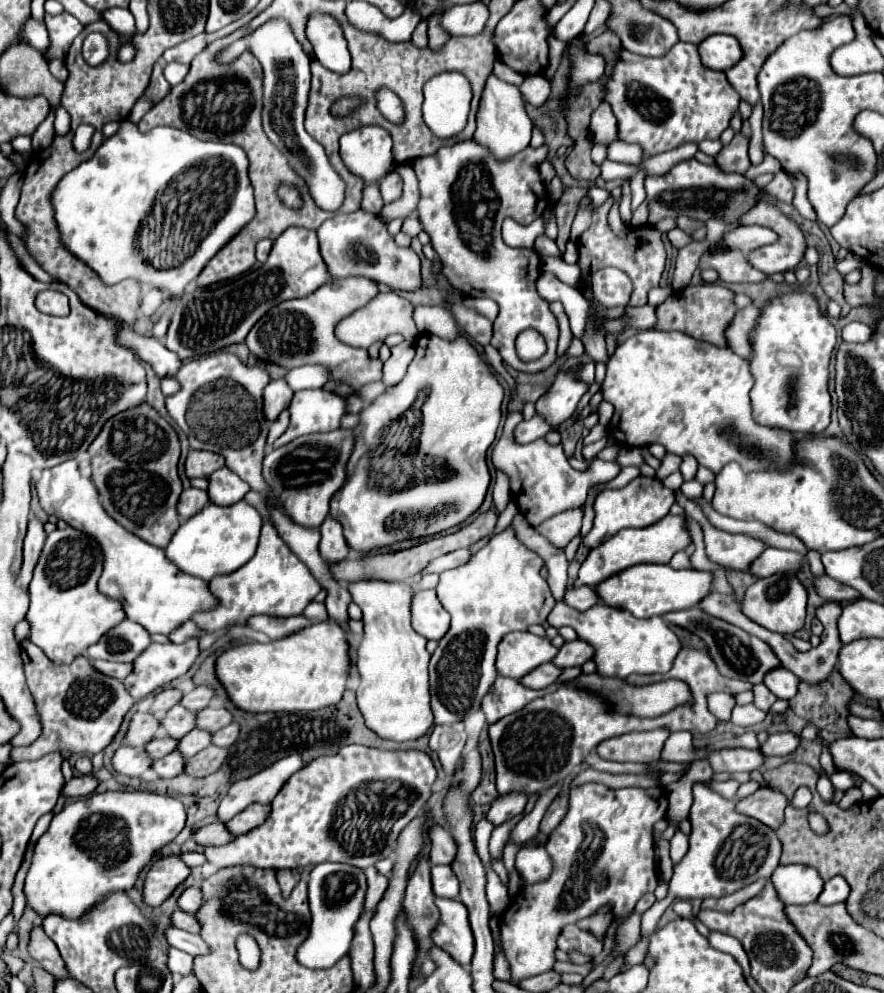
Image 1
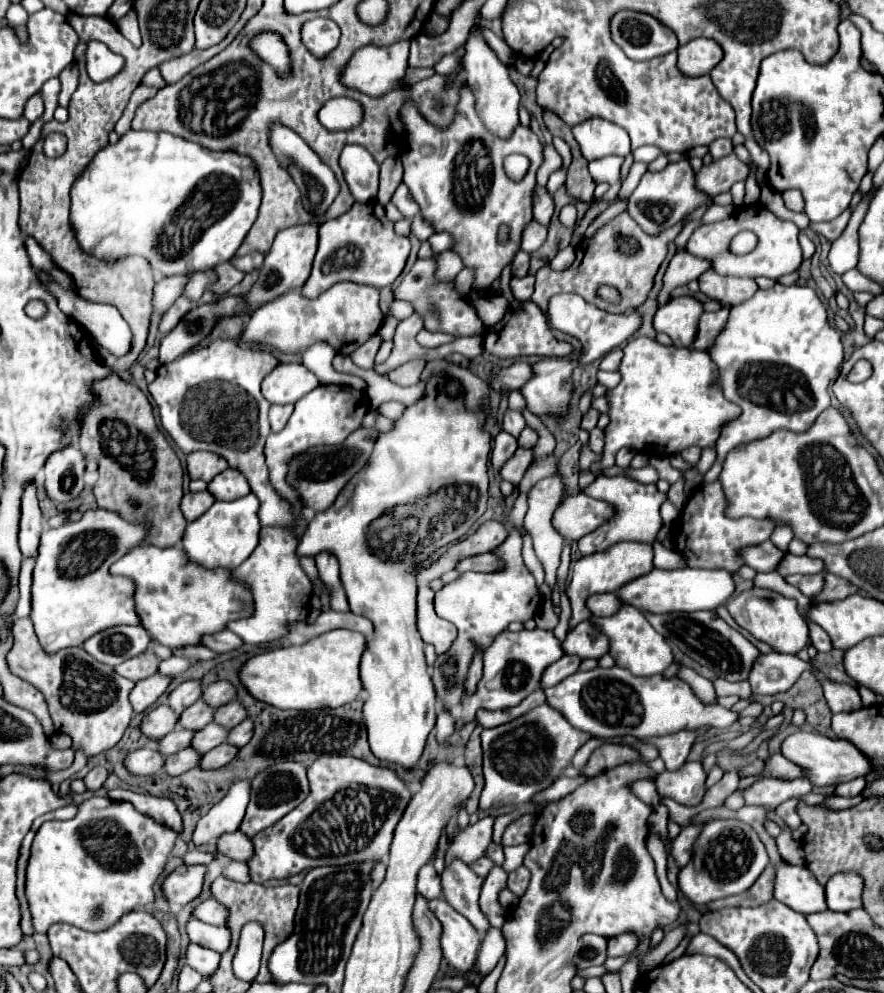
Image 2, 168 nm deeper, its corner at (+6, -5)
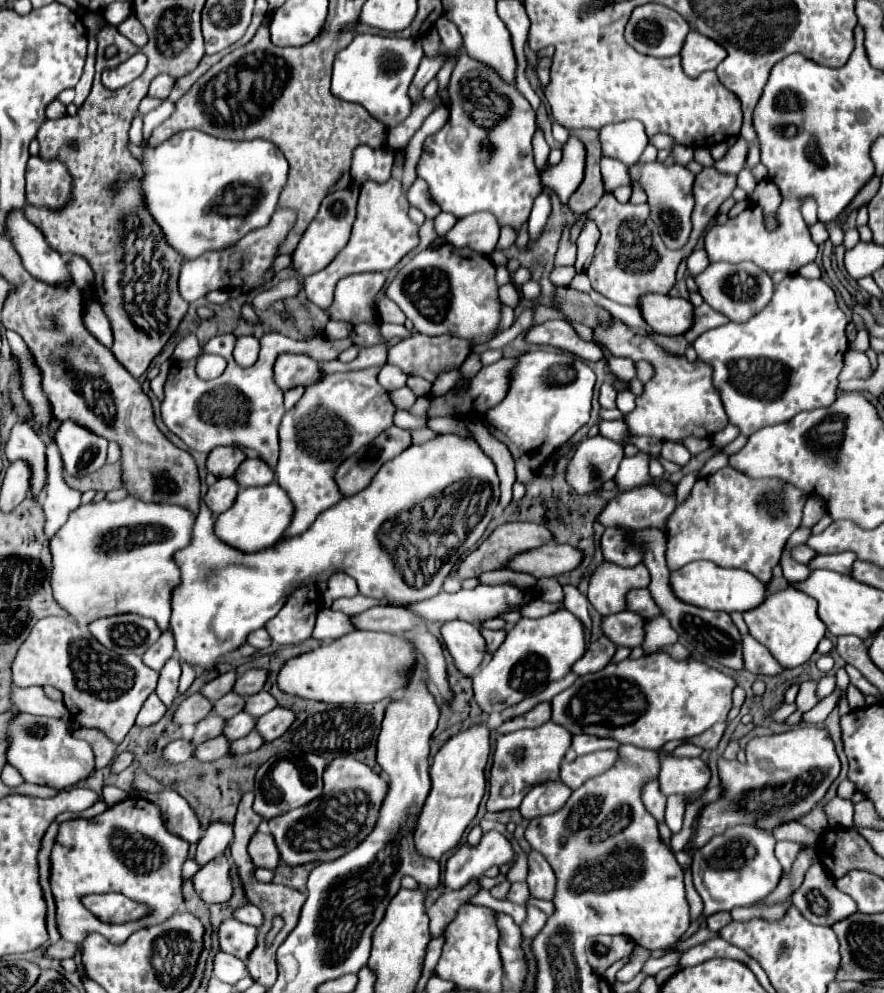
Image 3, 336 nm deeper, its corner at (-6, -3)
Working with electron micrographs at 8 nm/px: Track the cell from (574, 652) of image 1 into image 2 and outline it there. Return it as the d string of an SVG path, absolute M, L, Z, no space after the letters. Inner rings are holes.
M585 620L567 634L567 640L563 642L563 652L571 654L571 656L579 656L581 660L585 660L585 658L597 660L603 654L607 654L607 650L609 650L607 644L609 644L609 640L603 634L595 632L591 628L591 624Z

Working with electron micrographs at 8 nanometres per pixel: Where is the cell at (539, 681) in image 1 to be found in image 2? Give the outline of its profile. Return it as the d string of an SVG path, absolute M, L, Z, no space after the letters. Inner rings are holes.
M563 656L561 660L553 662L551 666L545 668L543 676L541 676L541 688L551 688L555 684L559 684L561 680L565 680L567 676L575 674L577 672L577 666L579 666L579 658L577 656Z

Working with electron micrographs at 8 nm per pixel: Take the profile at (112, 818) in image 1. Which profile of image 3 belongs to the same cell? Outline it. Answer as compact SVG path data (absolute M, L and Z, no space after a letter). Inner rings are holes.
M127 798L115 806L111 806L107 812L99 814L93 820L69 820L61 824L57 842L51 852L51 888L57 902L57 926L61 932L61 938L67 942L81 944L87 934L101 934L113 944L123 944L135 930L155 926L159 922L165 922L171 918L171 914L177 912L177 908L183 902L181 894L181 866L187 860L189 842L181 840L179 836L171 834L161 818L161 810L157 804L145 800L145 798ZM105 892L119 892L131 900L143 902L151 908L151 914L147 918L141 918L137 922L125 922L125 924L105 924L99 918L95 918L83 904L83 894L105 894Z

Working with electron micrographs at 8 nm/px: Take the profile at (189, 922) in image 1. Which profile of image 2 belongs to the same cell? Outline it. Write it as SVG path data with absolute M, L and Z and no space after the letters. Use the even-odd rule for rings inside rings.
M191 918L185 924L185 930L187 930L189 940L199 944L199 946L211 948L215 952L225 952L229 948L231 936L229 936L229 930L225 926L211 926L211 924L205 924L201 920Z

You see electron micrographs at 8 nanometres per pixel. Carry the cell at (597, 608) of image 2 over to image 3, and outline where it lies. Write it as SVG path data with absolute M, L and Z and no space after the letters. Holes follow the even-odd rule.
M647 588L631 590L627 594L627 608L639 612L643 618L657 618L657 616L661 616L661 610L659 610L659 606L655 606L655 600L651 598L651 592Z

